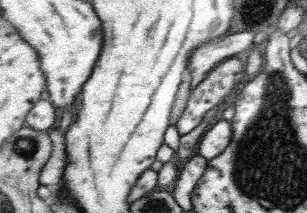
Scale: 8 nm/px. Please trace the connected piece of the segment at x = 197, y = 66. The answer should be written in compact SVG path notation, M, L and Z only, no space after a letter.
M242 32L242 34L234 33L232 36L225 35L196 48L191 56L191 64L188 65L188 72L192 76L190 80L192 88L190 88L188 97L213 68L226 59L248 50L252 42L254 42L254 32Z

